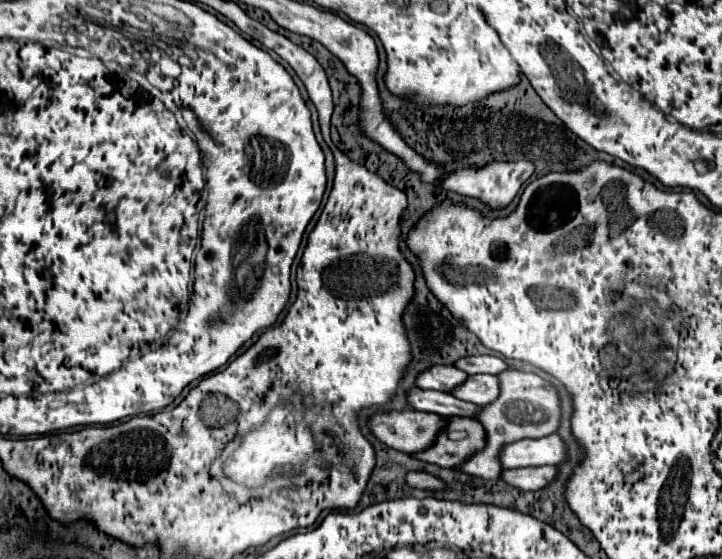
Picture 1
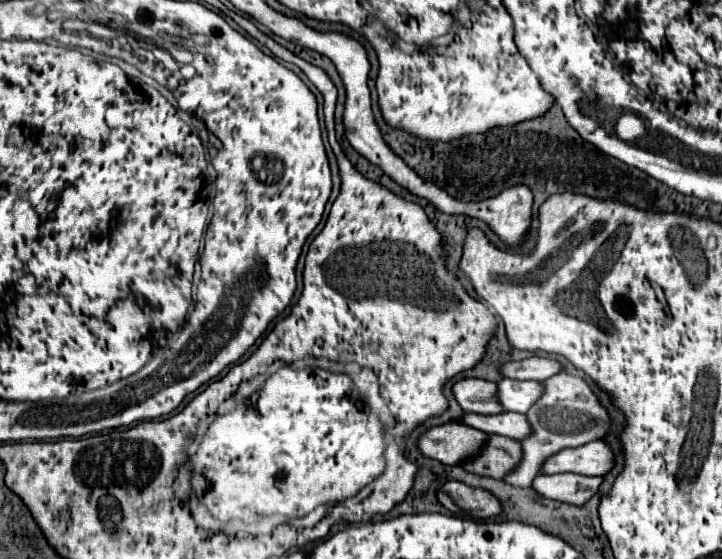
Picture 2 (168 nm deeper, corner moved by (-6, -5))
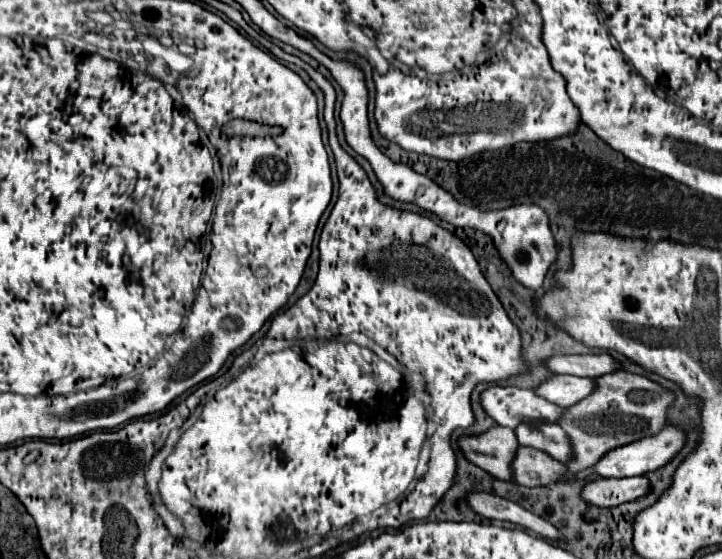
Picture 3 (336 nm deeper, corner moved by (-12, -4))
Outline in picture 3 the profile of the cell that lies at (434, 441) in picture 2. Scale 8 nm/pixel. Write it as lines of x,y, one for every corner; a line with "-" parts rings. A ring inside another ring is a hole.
492,427
476,437
460,437
464,455
502,481
514,481
512,461
520,447
516,433
508,427

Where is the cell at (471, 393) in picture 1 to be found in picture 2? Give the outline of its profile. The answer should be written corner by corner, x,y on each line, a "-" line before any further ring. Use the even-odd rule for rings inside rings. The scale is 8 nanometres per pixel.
504,378
500,382
496,382
498,386
498,402
502,404
504,410
512,410
512,412
526,412
536,398
542,396
542,386
540,382
522,382
522,380
510,380

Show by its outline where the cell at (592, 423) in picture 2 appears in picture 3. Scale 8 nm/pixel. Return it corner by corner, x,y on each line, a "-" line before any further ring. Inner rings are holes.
616,371
610,375
602,375
596,379
596,393
580,401
568,409
568,421
564,421
564,431
572,437
572,445
576,449
576,461
566,465
572,473
580,469
588,469
600,461
608,451
638,441
642,437
656,435
666,427
668,409
674,403
674,393
662,387
660,383
626,371

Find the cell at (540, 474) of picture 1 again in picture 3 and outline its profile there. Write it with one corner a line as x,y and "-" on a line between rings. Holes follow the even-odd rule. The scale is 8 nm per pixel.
648,477
626,479
598,479
584,487
582,497
598,507
616,507
644,497
650,491

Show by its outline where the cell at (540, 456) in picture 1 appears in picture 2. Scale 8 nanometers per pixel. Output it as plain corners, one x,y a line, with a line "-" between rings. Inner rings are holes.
596,440
578,448
564,448
542,464
542,474
578,472
584,476
604,476
612,468
612,450
606,442

